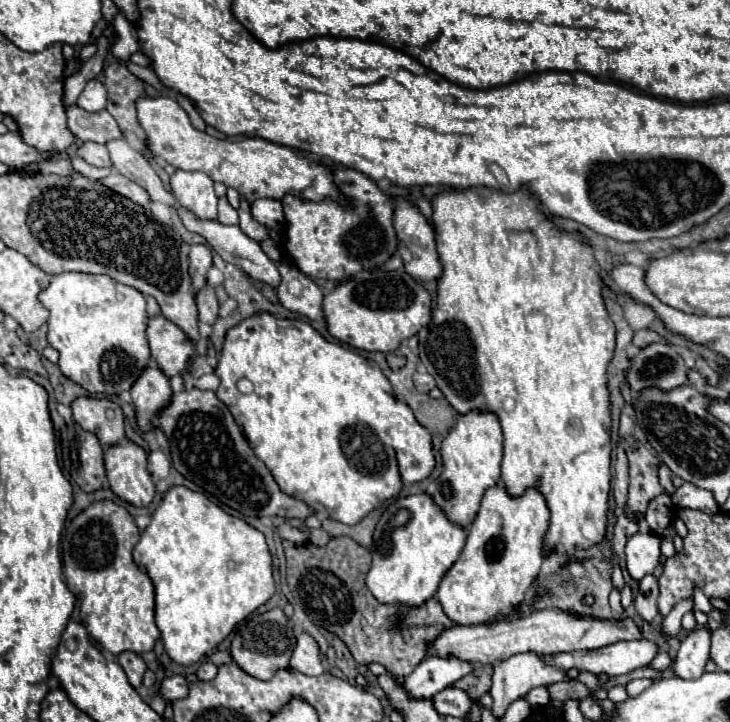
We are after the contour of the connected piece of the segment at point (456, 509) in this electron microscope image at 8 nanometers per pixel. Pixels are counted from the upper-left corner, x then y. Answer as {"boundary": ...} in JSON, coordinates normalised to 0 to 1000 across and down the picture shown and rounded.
{"boundary":[[[644,566],[641,572],[630,572],[625,589],[608,605],[605,619],[605,658],[600,661],[600,677],[595,683],[595,694],[611,708],[611,713],[641,730],[655,711],[658,691],[668,675],[682,672],[685,666],[685,639],[688,639],[688,594],[679,572]]]}

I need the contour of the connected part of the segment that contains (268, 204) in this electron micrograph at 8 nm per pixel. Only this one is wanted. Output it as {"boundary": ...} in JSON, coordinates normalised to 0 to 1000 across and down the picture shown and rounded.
{"boundary":[[[351,276],[351,278],[345,278],[342,295],[353,309],[359,309],[370,317],[386,317],[386,312],[389,312],[386,281],[378,278],[378,276]]]}

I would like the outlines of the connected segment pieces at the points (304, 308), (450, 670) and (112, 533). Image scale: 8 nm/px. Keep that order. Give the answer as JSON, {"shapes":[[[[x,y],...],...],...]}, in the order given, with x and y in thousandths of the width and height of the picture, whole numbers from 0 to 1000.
{"shapes":[[[[384,361],[381,373],[386,381],[386,392],[381,398],[384,420],[392,428],[405,431],[422,442],[430,442],[430,445],[444,442],[441,400],[425,384],[419,384],[403,364]]],[[[597,904],[584,907],[578,918],[556,938],[553,954],[567,968],[589,968],[595,960],[605,957],[611,949],[625,946],[636,935],[649,929],[649,918],[627,913],[622,907],[600,910]]],[[[140,691],[123,697],[112,711],[90,724],[85,735],[85,785],[93,813],[110,830],[110,855],[112,866],[121,871],[123,882],[137,891],[140,899],[162,907],[167,902],[200,904],[211,896],[219,874],[211,860],[211,810],[208,802],[189,788],[181,777],[181,760],[192,747],[192,733],[184,724],[184,716],[153,691]]]]}

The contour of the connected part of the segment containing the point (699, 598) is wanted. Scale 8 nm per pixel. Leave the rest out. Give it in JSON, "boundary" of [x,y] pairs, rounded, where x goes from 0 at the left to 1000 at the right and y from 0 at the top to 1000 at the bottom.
{"boundary":[[[951,813],[951,824],[948,824],[948,830],[951,830],[951,846],[956,843],[956,846],[970,849],[970,846],[975,843],[975,838],[973,838],[970,827],[962,821],[962,816],[959,816],[959,813]]]}

